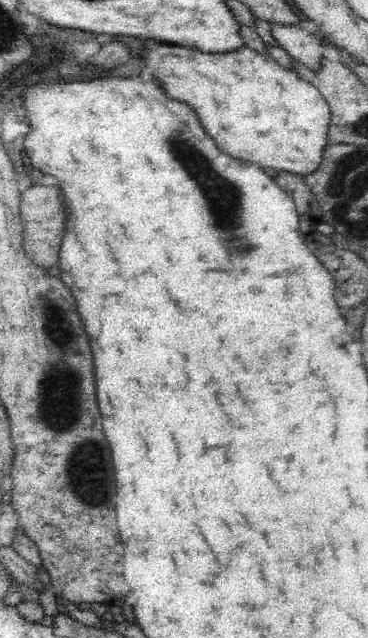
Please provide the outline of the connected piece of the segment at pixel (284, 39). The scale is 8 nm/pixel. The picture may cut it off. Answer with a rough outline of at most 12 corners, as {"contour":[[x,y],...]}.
{"contour":[[300,23],[270,27],[289,57],[320,69],[325,45]]}

